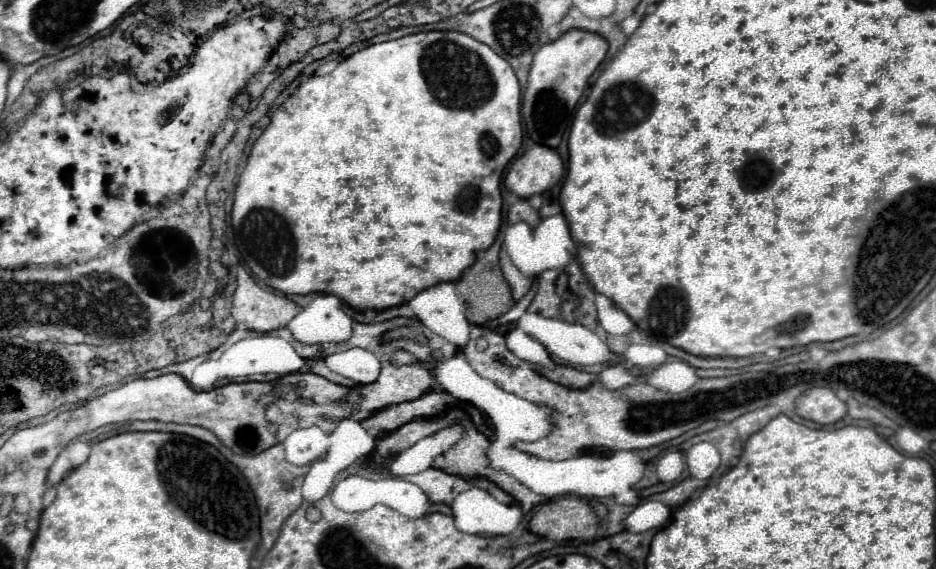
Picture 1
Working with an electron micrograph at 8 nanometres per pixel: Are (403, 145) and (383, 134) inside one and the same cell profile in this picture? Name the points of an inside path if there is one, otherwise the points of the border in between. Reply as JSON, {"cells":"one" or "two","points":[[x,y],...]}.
{"cells":"one","points":[[398,139]]}

